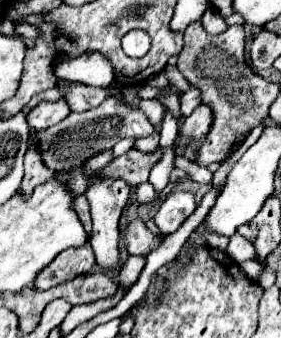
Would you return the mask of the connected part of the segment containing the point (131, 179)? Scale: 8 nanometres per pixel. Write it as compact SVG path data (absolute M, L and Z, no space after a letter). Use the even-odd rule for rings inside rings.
M157 147L151 153L143 153L137 149L129 149L125 155L113 159L113 163L101 171L103 177L121 177L127 183L131 183L131 187L137 187L139 183L145 183L149 177L151 167L161 161L163 157L163 147Z

